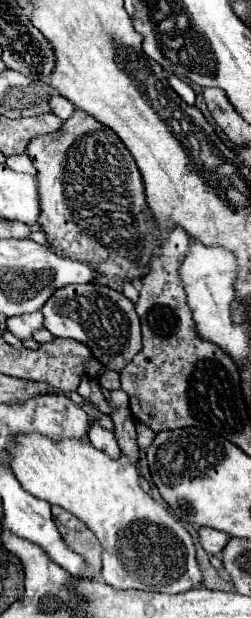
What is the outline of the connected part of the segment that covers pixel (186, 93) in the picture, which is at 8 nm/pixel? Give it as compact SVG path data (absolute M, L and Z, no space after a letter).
M169 75L169 85L181 95L181 99L183 99L185 103L189 103L189 105L195 103L195 93L193 93L193 89L189 87L189 83L181 81L177 75Z

